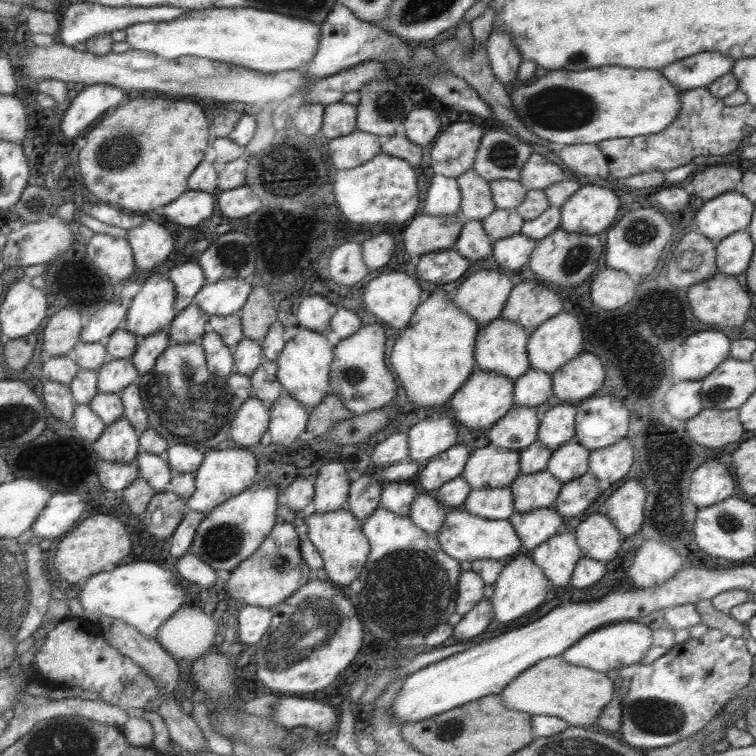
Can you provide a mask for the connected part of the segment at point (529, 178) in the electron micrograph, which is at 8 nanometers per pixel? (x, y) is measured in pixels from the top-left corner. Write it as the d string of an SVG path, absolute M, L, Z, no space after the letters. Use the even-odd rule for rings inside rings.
M533 151L520 171L519 182L527 190L546 190L552 184L565 180L565 173L559 165Z

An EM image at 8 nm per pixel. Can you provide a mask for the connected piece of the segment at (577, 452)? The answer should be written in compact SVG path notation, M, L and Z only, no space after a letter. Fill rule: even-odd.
M574 436L552 451L546 470L560 482L567 483L589 471L590 451Z

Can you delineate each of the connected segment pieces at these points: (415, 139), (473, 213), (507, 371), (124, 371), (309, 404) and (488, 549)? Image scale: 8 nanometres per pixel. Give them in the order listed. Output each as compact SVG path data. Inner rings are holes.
M414 108L408 118L404 120L401 130L413 144L426 146L432 140L436 140L436 136L442 130L442 124L434 110Z
M473 168L458 176L456 181L462 192L460 215L464 220L483 221L496 210L489 183L482 180Z
M501 316L488 324L479 325L475 344L477 368L496 372L499 375L507 376L508 379L516 380L531 368L527 351L528 341L529 334L523 326L503 319Z
M109 358L99 369L98 392L120 393L129 384L138 383L136 366L129 358Z
M299 327L299 332L288 340L277 358L278 380L296 400L299 400L308 410L312 410L321 400L330 394L334 388L330 384L329 372L333 361L333 345L326 334L314 329Z
M447 507L447 509L444 522L435 537L439 547L448 556L459 561L472 562L476 559L493 558L506 562L525 551L520 537L508 519L490 520L472 515L466 509L458 510L458 507Z

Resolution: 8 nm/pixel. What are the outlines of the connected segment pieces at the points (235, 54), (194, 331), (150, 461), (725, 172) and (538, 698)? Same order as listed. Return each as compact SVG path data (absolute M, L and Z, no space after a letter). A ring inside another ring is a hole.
M212 7L192 10L174 20L134 23L126 27L125 31L125 41L130 44L130 49L148 51L168 60L177 59L179 56L199 56L258 72L304 70L316 56L321 41L321 25L312 23L311 20L252 7Z
M194 302L184 307L168 326L172 342L200 345L204 333L208 330L208 317Z
M139 451L134 462L139 466L140 477L145 478L156 492L170 489L172 468L164 455Z
M723 162L718 165L708 165L706 170L702 170L694 176L692 190L704 201L710 200L726 192L735 191L743 176L742 170L732 167L732 165L726 166Z
M556 657L540 660L510 681L500 693L506 708L532 715L555 716L571 726L593 728L600 711L614 696L614 681L606 673L574 666Z

